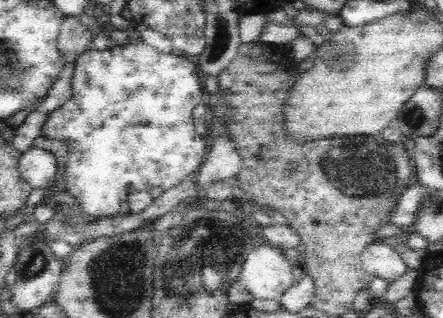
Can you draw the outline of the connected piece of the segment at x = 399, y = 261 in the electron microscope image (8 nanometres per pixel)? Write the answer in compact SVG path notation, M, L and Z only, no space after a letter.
M381 240L372 242L363 250L360 262L364 270L372 277L388 279L391 282L408 270L401 255Z

